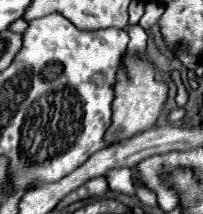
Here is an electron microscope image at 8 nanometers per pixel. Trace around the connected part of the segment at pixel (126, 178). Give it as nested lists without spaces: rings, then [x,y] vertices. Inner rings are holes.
[[[113,168],[113,172],[105,174],[107,184],[111,190],[125,192],[125,194],[135,194],[135,188],[131,184],[131,170],[129,168]]]

